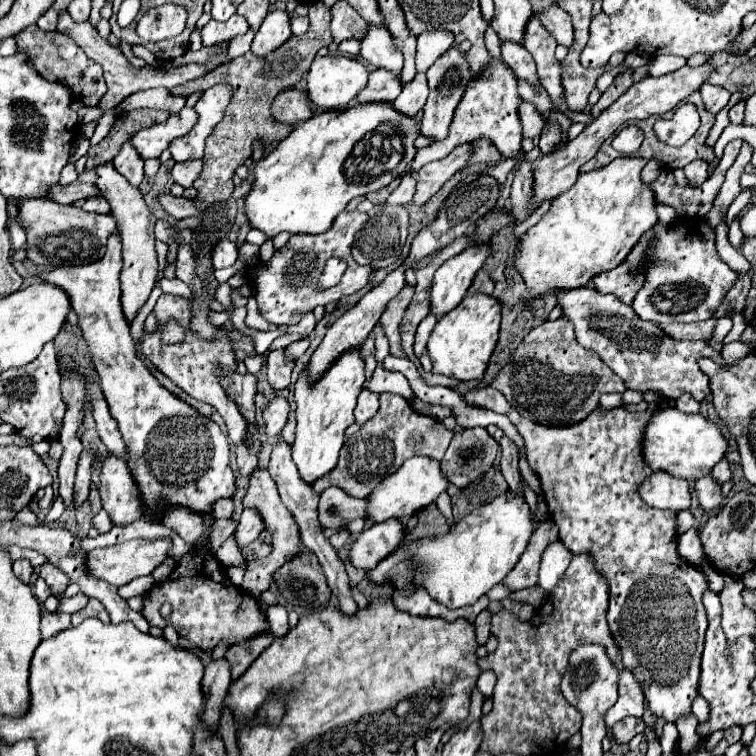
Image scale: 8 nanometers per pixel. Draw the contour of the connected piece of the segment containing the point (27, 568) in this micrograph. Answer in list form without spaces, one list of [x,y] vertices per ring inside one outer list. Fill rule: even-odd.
[[[24,558],[16,560],[16,562],[14,562],[14,574],[20,576],[20,580],[22,580],[24,584],[28,584],[30,574],[32,574],[32,564],[30,564],[28,560],[24,560]]]

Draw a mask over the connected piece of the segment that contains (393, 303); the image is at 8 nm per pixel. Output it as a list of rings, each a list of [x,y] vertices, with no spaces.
[[[406,284],[396,298],[392,298],[388,304],[386,304],[386,310],[380,318],[380,324],[390,340],[390,354],[392,356],[400,356],[404,358],[404,352],[402,352],[402,344],[400,344],[400,322],[402,322],[402,316],[406,312],[406,308],[410,306],[412,302],[412,296],[414,296],[414,286]]]

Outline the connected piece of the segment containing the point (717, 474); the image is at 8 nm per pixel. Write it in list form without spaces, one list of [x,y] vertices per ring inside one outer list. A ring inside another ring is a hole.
[[[720,460],[720,464],[716,464],[716,468],[712,468],[712,478],[718,482],[718,484],[724,484],[726,480],[730,480],[730,464],[728,460]]]

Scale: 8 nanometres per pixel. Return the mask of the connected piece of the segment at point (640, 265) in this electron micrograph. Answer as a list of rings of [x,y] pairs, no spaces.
[[[650,232],[640,240],[640,244],[636,244],[636,248],[632,248],[628,258],[620,266],[616,266],[614,270],[602,272],[600,276],[594,278],[594,286],[600,294],[614,294],[624,304],[632,304],[636,292],[644,284],[644,260],[642,260],[642,256],[646,256],[648,240],[652,240]]]

